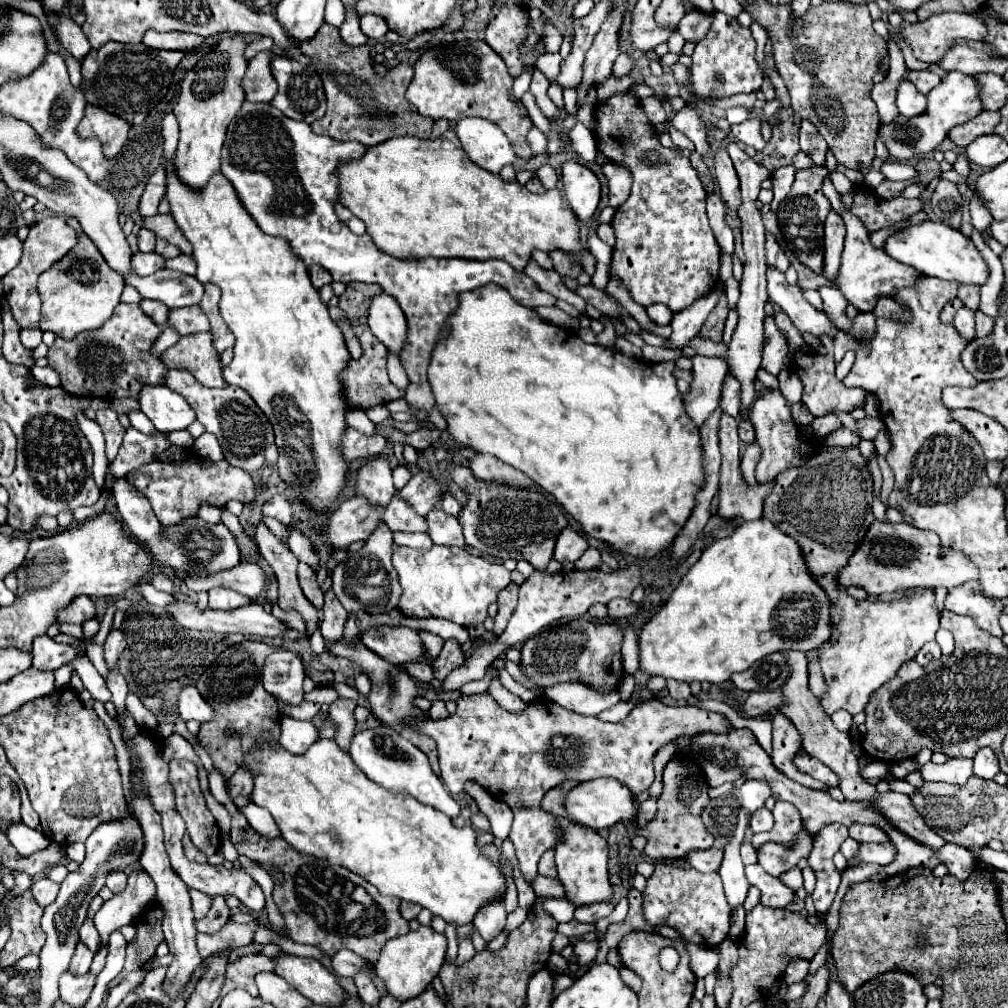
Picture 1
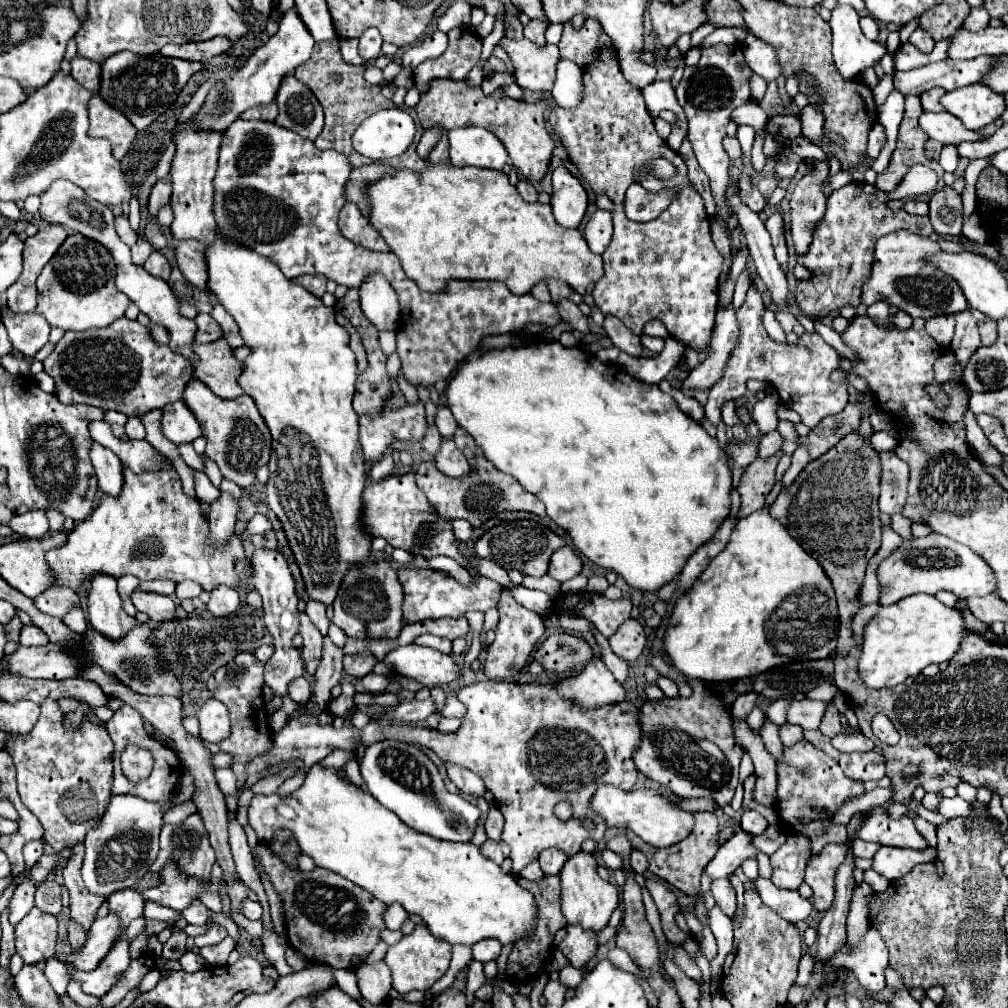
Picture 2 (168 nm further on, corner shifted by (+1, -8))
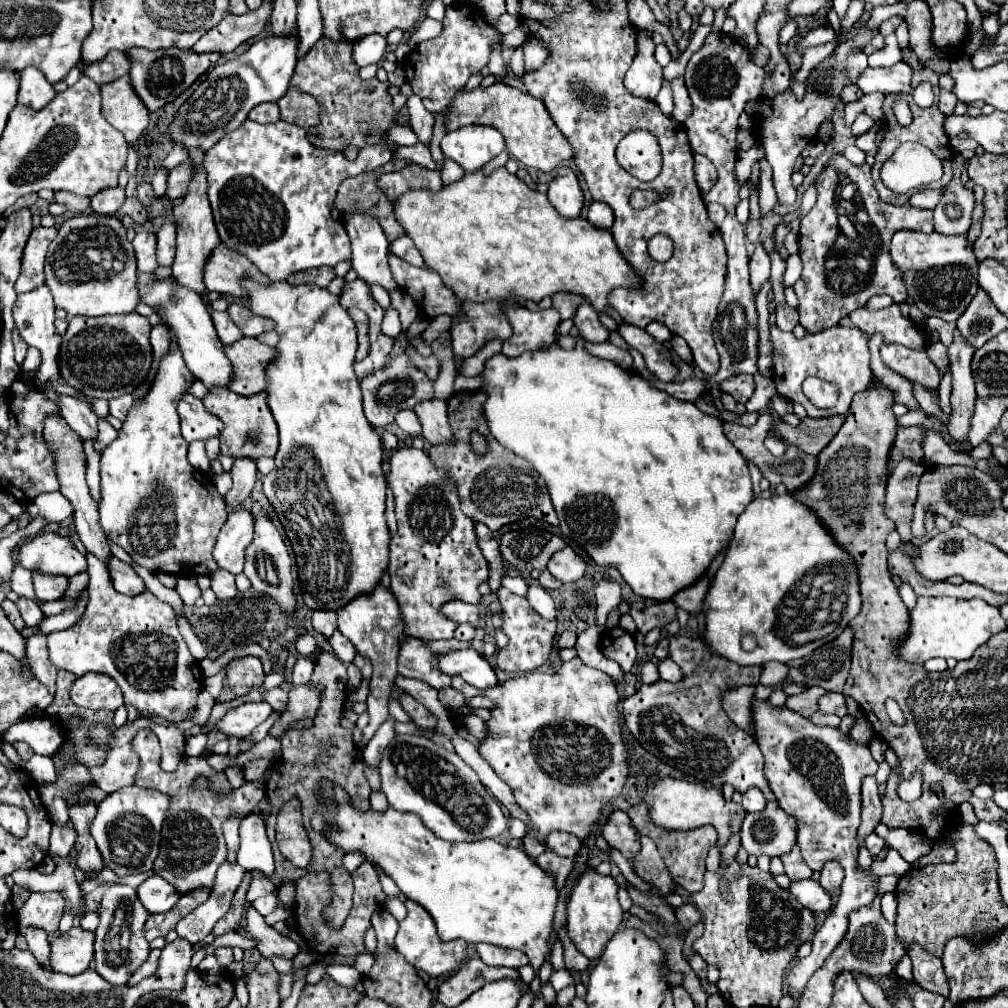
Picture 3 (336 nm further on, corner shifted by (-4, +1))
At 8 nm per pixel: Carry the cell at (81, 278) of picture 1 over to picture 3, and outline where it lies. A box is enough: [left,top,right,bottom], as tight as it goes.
[45,214,141,316]

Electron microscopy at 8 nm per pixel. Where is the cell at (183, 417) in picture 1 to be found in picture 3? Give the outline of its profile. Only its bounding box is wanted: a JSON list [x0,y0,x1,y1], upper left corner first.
[177,394,223,442]

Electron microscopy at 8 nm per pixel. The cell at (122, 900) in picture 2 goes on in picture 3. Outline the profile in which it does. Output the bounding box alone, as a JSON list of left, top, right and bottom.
[95,884,149,986]

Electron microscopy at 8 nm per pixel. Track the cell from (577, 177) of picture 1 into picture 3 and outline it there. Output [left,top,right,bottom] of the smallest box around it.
[549,166,583,218]

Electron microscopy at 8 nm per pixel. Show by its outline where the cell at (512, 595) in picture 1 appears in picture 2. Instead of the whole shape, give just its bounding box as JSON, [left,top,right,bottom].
[483,589,546,679]

